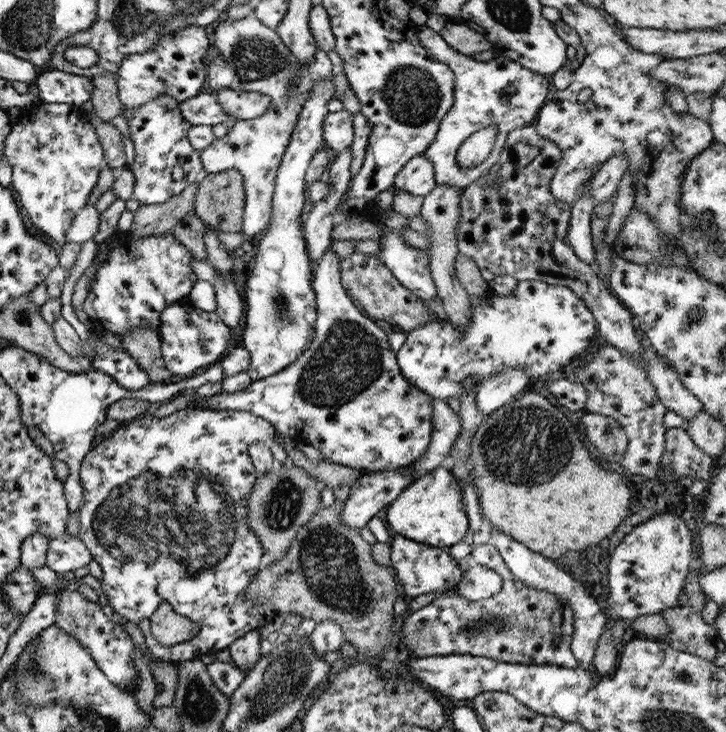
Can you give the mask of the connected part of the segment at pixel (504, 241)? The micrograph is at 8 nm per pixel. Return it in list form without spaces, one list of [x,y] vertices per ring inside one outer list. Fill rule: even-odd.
[[[527,125],[521,128],[515,128],[515,130],[509,130],[509,134],[507,134],[507,138],[505,138],[505,142],[501,147],[501,152],[499,153],[497,161],[495,164],[492,164],[481,177],[477,177],[475,181],[469,183],[465,188],[462,189],[462,194],[460,195],[460,219],[456,228],[456,245],[458,248],[458,254],[466,256],[470,258],[475,266],[480,270],[481,268],[485,268],[485,270],[489,270],[492,272],[494,276],[507,276],[513,277],[517,280],[532,280],[532,281],[541,281],[550,285],[555,286],[566,286],[569,290],[573,291],[573,294],[576,294],[581,301],[583,301],[583,305],[587,307],[589,313],[593,315],[593,318],[596,322],[597,327],[597,336],[601,336],[602,340],[605,340],[609,345],[619,349],[623,355],[627,355],[627,357],[631,357],[631,359],[637,359],[637,361],[641,361],[641,365],[643,368],[647,368],[647,355],[641,346],[641,342],[636,339],[635,333],[633,332],[633,326],[631,326],[631,317],[632,313],[630,313],[618,300],[617,297],[613,297],[611,293],[609,293],[609,289],[605,288],[603,282],[599,277],[597,277],[597,270],[595,273],[594,265],[589,265],[589,263],[585,263],[585,261],[579,260],[575,254],[573,254],[573,250],[571,248],[569,239],[568,239],[568,228],[569,228],[569,218],[570,218],[570,206],[561,202],[561,200],[557,200],[551,195],[549,189],[549,182],[551,182],[551,178],[553,178],[553,174],[557,170],[557,166],[560,160],[560,150],[559,147],[554,142],[551,142],[548,138],[543,138],[543,136],[537,134],[532,125]],[[489,178],[497,178],[499,183],[495,185],[495,187],[485,187],[487,186],[487,182],[489,182]]]

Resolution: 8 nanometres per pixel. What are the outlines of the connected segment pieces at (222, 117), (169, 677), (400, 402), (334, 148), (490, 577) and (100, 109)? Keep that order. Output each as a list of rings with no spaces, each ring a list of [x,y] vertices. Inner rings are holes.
[[[201,91],[191,98],[186,98],[178,103],[181,117],[191,125],[216,126],[237,120],[221,111],[217,97],[211,92]]]
[[[161,659],[150,669],[156,688],[156,694],[150,703],[153,709],[172,706],[173,693],[177,686],[176,668],[176,663]]]
[[[331,245],[317,260],[312,280],[316,302],[313,336],[295,361],[267,378],[252,381],[246,390],[205,397],[202,402],[194,402],[192,408],[249,412],[269,422],[275,432],[288,436],[295,446],[309,444],[323,459],[340,466],[365,472],[407,467],[420,458],[429,445],[432,399],[403,377],[395,360],[396,352],[389,348],[385,332],[359,310],[341,285],[339,264]]]
[[[345,109],[327,113],[322,122],[322,140],[331,156],[341,154],[353,140],[352,113]]]
[[[470,564],[456,586],[466,599],[484,602],[501,591],[502,578],[485,566]]]
[[[99,74],[93,76],[93,92],[89,97],[94,116],[108,122],[120,114],[123,106],[119,102],[116,88],[116,76],[113,74]]]

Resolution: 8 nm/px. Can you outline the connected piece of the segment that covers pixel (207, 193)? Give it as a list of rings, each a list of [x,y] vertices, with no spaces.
[[[225,169],[215,174],[206,173],[203,178],[199,178],[198,188],[195,189],[193,198],[193,214],[206,226],[211,226],[221,232],[241,232],[241,215],[245,206],[245,190],[243,189],[242,177],[233,169]]]

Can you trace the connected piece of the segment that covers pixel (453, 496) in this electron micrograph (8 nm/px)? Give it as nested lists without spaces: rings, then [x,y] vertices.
[[[433,469],[417,477],[386,506],[385,524],[389,528],[389,538],[399,534],[413,542],[440,549],[457,544],[465,539],[468,530],[461,499],[457,479],[447,469]]]

